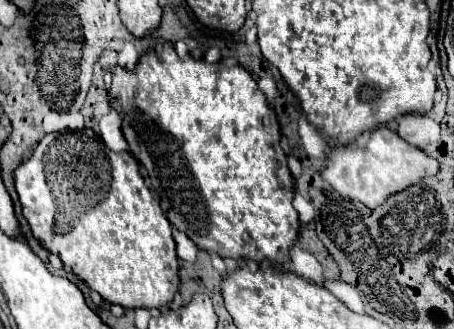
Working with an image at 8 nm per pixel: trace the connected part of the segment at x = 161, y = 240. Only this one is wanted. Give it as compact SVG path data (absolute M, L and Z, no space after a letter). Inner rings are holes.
M88 131L50 133L36 145L32 157L16 169L16 191L20 195L24 217L38 243L58 255L62 263L92 291L98 291L104 301L122 305L124 309L160 309L174 299L180 277L172 227L138 173L134 155L128 151L110 151L98 135Z

